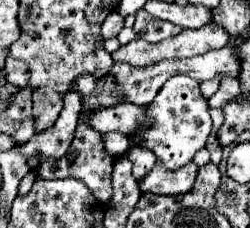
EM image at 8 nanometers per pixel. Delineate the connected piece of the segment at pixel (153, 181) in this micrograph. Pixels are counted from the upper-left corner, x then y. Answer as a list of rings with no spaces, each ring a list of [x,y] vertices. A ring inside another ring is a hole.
[[[191,161],[175,171],[167,171],[163,163],[155,163],[153,171],[139,183],[141,191],[153,191],[159,195],[181,195],[191,191],[197,177],[197,165]]]

